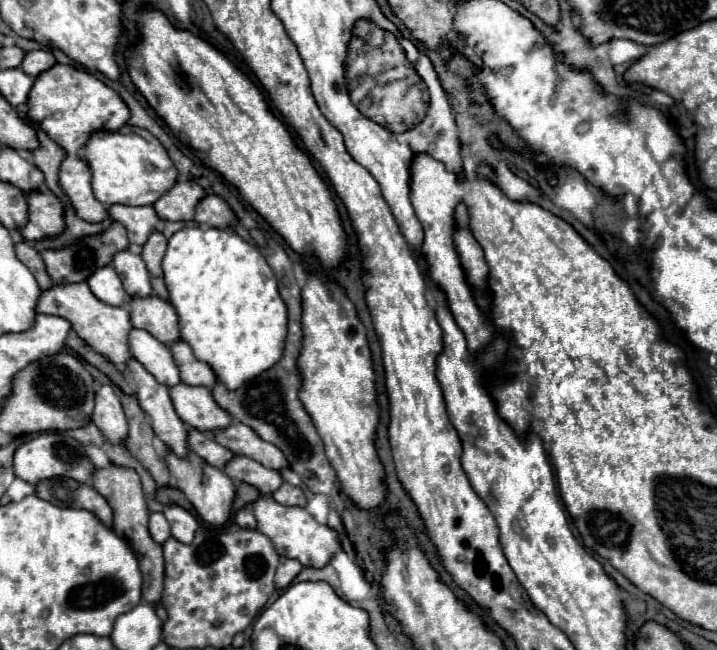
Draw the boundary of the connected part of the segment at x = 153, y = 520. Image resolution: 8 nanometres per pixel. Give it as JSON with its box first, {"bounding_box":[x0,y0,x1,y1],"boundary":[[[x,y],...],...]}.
{"bounding_box":[149,513,171,543],"boundary":[[[151,513],[149,533],[157,543],[165,543],[165,539],[171,537],[171,527],[169,527],[169,521],[165,519],[163,513]]]}

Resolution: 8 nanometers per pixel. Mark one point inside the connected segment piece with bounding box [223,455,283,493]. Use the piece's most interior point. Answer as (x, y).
(240, 468)

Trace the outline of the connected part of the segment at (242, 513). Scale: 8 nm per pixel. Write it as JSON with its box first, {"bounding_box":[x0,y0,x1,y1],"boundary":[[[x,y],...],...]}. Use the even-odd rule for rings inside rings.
{"bounding_box":[233,507,257,529],"boundary":[[[247,507],[239,509],[239,511],[233,515],[233,521],[235,521],[239,527],[249,527],[249,529],[255,529],[255,525],[257,525],[251,509],[247,509]]]}

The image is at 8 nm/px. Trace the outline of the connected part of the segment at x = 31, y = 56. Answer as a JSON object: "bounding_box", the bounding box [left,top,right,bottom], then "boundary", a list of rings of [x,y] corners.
{"bounding_box":[21,49,57,77],"boundary":[[[39,49],[39,51],[29,51],[29,53],[23,57],[21,69],[23,69],[27,75],[37,77],[41,71],[53,67],[55,63],[57,63],[57,61],[55,61],[55,57],[53,57],[49,51]]]}

